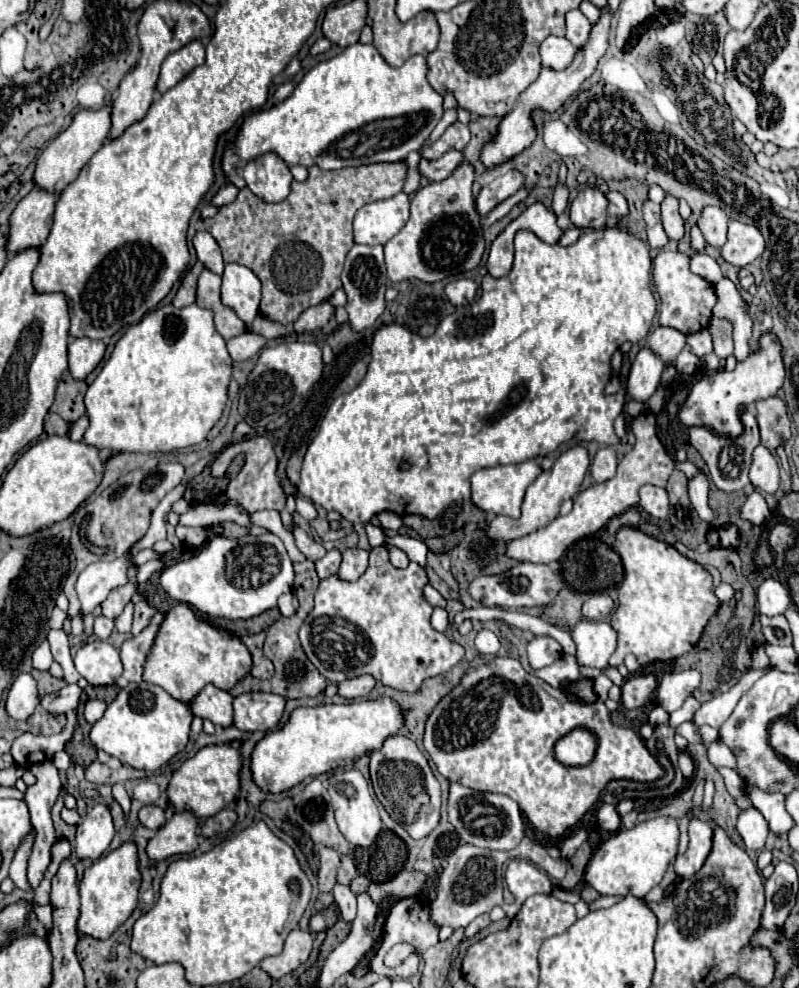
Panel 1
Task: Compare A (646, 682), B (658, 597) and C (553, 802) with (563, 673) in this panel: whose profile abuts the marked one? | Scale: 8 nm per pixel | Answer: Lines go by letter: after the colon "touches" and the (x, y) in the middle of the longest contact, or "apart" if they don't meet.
A: apart
B: apart
C: touches (545, 681)

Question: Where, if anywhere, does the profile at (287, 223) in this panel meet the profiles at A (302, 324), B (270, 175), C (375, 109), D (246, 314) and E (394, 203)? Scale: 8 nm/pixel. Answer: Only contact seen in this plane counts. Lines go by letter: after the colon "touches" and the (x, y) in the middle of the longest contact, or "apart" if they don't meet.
A: touches (306, 309)
B: touches (268, 200)
C: touches (355, 166)
D: touches (256, 275)
E: touches (362, 207)

